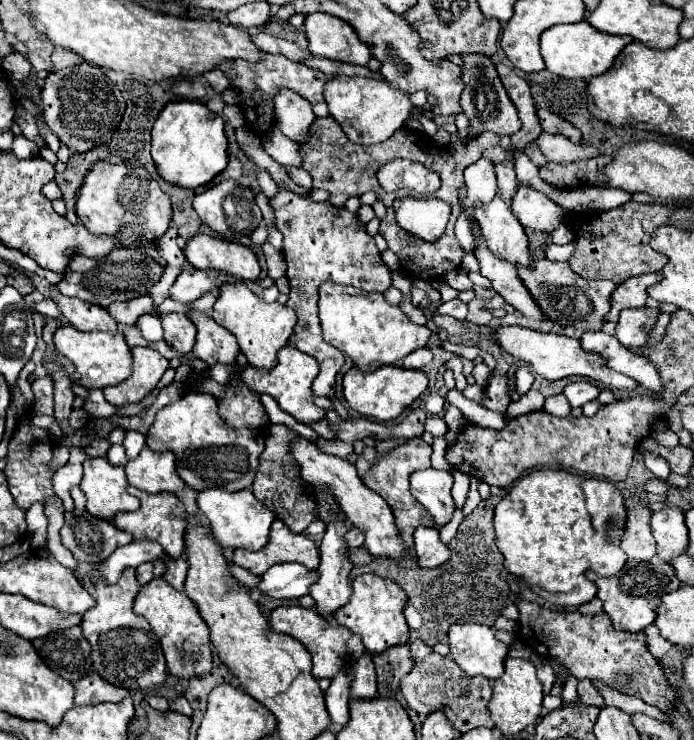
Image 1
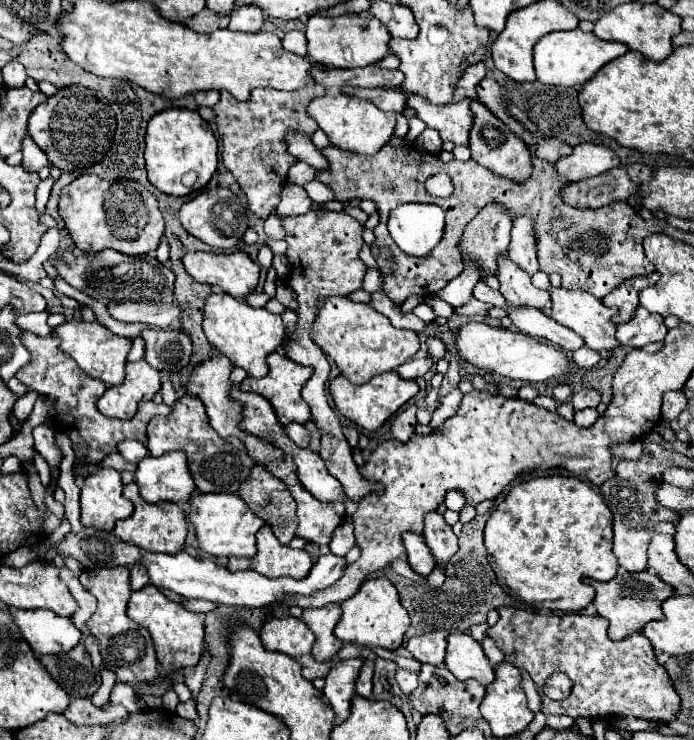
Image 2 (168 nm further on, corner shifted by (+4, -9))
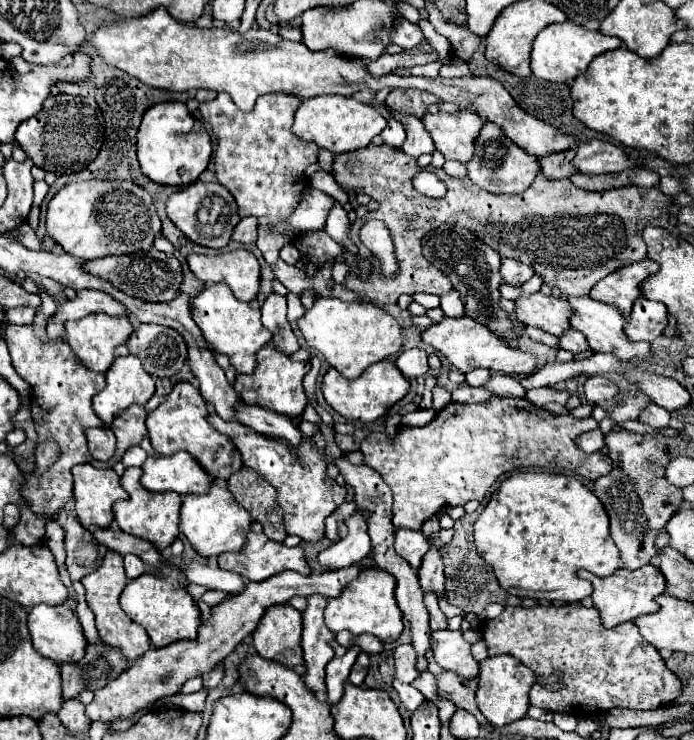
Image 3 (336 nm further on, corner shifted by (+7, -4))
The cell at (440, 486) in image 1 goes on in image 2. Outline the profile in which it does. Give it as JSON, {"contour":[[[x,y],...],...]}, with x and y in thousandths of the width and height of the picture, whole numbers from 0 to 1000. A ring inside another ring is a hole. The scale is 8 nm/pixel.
{"contour":[[[628,691],[614,696],[611,728],[614,728],[614,736],[622,745],[628,766],[631,769],[643,769],[646,755],[660,745],[660,728],[657,728],[651,712]]]}

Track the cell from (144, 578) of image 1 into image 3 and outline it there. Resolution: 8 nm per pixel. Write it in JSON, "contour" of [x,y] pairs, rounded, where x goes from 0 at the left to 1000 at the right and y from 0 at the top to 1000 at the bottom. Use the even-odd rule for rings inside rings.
{"contour":[[[183,749],[183,751],[180,751],[180,773],[183,773],[183,778],[192,784],[192,781],[200,781],[203,776],[209,776],[209,773],[212,773],[212,765],[206,762],[203,754],[197,754],[197,751],[192,751],[192,749]]]}

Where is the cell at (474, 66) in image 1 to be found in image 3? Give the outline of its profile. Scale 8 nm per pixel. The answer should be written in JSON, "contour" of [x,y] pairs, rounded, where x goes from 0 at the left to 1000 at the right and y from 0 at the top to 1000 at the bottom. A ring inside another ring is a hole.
{"contour":[[[699,165],[696,168],[696,173],[693,173],[687,189],[684,189],[682,214],[670,224],[673,224],[676,241],[687,251],[693,251],[693,254],[699,254],[705,259],[713,259],[713,262],[716,259],[719,262],[751,262],[751,259],[756,259],[765,251],[768,241],[777,232],[774,214],[765,211],[765,208],[759,208],[742,192],[736,192],[725,181],[725,176],[716,168],[710,168],[710,165]]]}

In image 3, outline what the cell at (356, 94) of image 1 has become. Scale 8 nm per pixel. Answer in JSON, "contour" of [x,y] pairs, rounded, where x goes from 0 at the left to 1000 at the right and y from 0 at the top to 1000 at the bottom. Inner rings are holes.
{"contour":[[[451,130],[437,135],[431,149],[425,151],[422,178],[428,184],[454,192],[463,200],[477,203],[480,208],[517,203],[535,195],[537,184],[549,181],[549,176],[558,170],[558,162],[532,141],[514,138],[503,130]]]}

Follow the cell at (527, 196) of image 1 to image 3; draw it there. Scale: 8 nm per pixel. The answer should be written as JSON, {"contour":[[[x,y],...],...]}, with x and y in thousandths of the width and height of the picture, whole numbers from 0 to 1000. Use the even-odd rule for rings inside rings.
{"contour":[[[725,349],[725,357],[722,357],[722,370],[725,370],[725,381],[728,384],[736,384],[736,386],[745,386],[745,384],[754,384],[759,381],[771,365],[742,349]]]}

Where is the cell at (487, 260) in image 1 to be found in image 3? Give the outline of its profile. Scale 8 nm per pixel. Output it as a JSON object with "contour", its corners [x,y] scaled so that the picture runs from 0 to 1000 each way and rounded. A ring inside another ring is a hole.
{"contour":[[[820,443],[820,446],[814,446],[814,449],[805,454],[805,470],[823,473],[823,476],[834,478],[834,476],[846,473],[849,468],[846,468],[846,459],[843,459],[843,454],[840,454],[837,449]]]}

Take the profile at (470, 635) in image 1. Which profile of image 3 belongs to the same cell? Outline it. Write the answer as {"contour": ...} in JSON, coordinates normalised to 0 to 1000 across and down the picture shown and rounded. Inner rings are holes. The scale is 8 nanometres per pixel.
{"contour":[[[633,851],[621,854],[621,876],[627,881],[627,892],[638,905],[659,908],[670,916],[690,914],[690,895],[679,886],[679,868],[673,868],[664,851]]]}

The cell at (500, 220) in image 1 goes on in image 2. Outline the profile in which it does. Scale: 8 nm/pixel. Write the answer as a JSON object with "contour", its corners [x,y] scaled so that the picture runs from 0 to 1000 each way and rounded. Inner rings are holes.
{"contour":[[[732,345],[718,350],[718,380],[720,380],[720,396],[729,404],[729,415],[709,416],[705,426],[710,430],[723,431],[732,426],[735,415],[769,415],[769,418],[790,418],[795,412],[790,393],[772,391],[764,382],[764,374],[746,364]]]}

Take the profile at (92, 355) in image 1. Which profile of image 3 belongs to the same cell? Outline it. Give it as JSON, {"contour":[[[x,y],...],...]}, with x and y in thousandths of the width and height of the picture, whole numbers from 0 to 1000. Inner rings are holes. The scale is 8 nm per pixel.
{"contour":[[[128,424],[117,432],[102,432],[94,435],[94,454],[97,462],[102,468],[102,473],[108,476],[108,481],[117,486],[120,495],[125,495],[134,503],[151,505],[157,500],[157,495],[166,486],[166,470],[171,465],[180,465],[183,457],[192,449],[192,438],[183,427],[154,427],[154,424]]]}

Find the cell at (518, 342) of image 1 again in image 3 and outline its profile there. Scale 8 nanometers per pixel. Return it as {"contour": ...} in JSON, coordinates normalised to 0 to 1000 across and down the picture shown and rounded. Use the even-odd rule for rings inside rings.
{"contour":[[[676,427],[638,430],[633,438],[621,438],[610,449],[610,462],[630,470],[667,505],[673,505],[684,497],[702,497],[707,503],[722,503],[722,505],[765,505],[774,500],[771,497],[774,484],[768,476],[736,468],[728,457],[716,454],[699,438],[693,438]]]}

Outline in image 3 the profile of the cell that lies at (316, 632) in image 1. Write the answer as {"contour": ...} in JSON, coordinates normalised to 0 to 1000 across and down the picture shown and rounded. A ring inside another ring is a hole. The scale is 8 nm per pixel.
{"contour":[[[416,816],[393,819],[370,843],[370,851],[365,854],[365,873],[379,889],[399,892],[416,903],[437,900],[434,849],[434,827]]]}

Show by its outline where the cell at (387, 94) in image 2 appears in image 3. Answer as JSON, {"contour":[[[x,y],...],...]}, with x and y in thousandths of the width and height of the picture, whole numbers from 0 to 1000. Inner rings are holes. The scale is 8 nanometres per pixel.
{"contour":[[[552,141],[552,146],[584,170],[586,189],[581,192],[578,203],[584,203],[584,205],[586,205],[589,211],[595,211],[595,214],[604,214],[607,208],[624,208],[624,205],[627,205],[627,192],[624,192],[621,181],[612,176],[612,170],[610,170],[610,165],[607,165],[604,159],[575,154],[575,151],[563,149],[558,141]]]}

